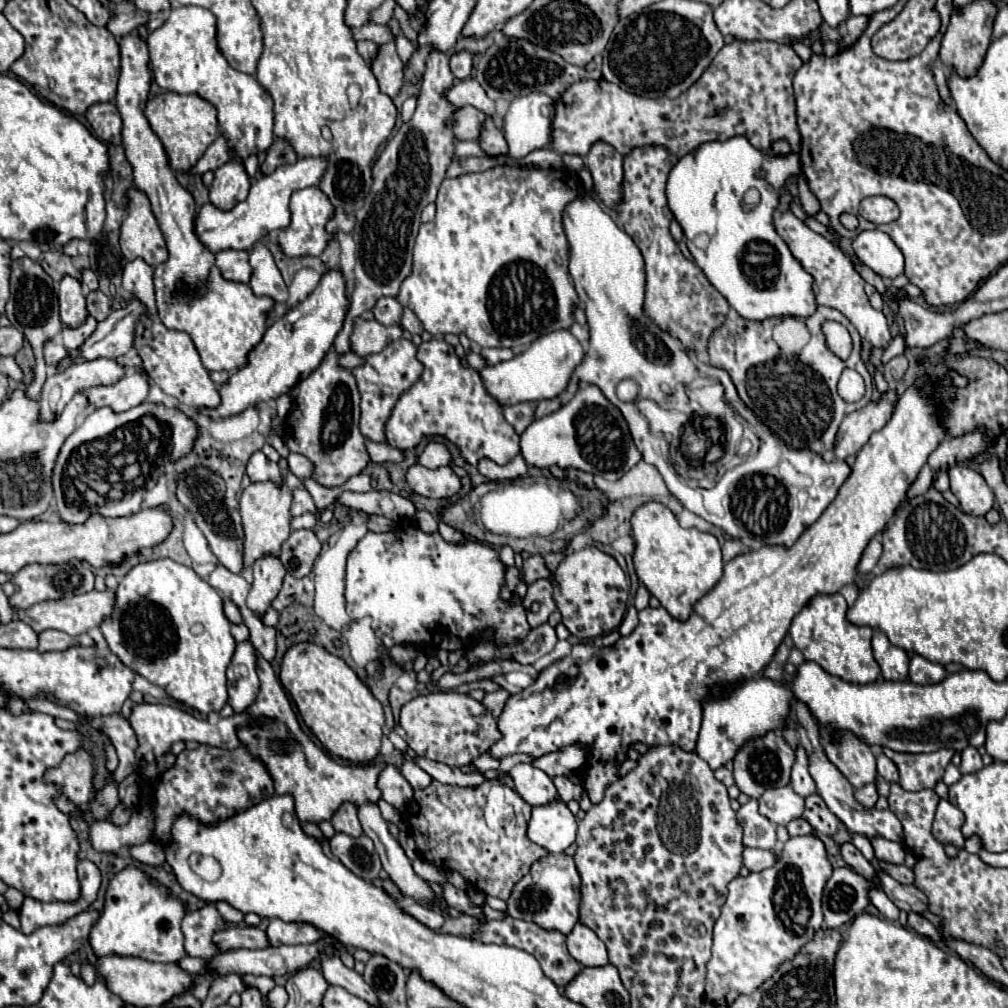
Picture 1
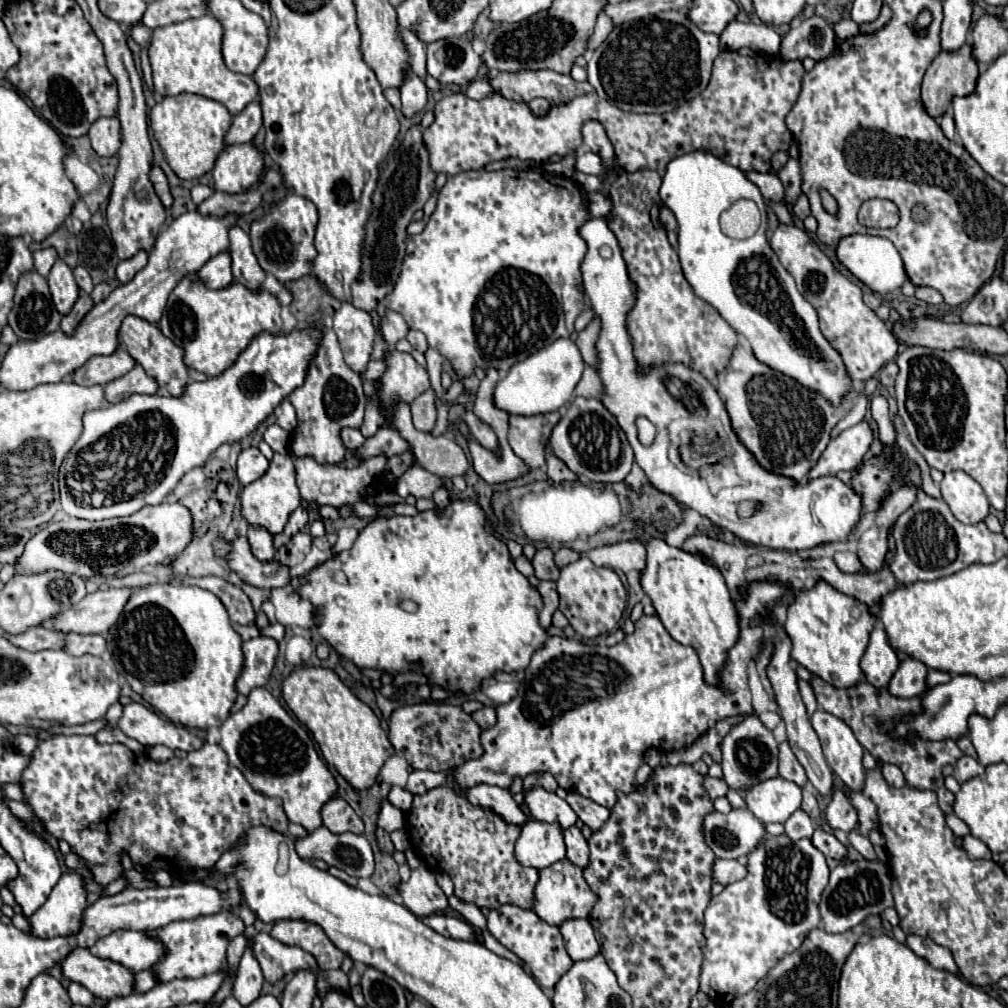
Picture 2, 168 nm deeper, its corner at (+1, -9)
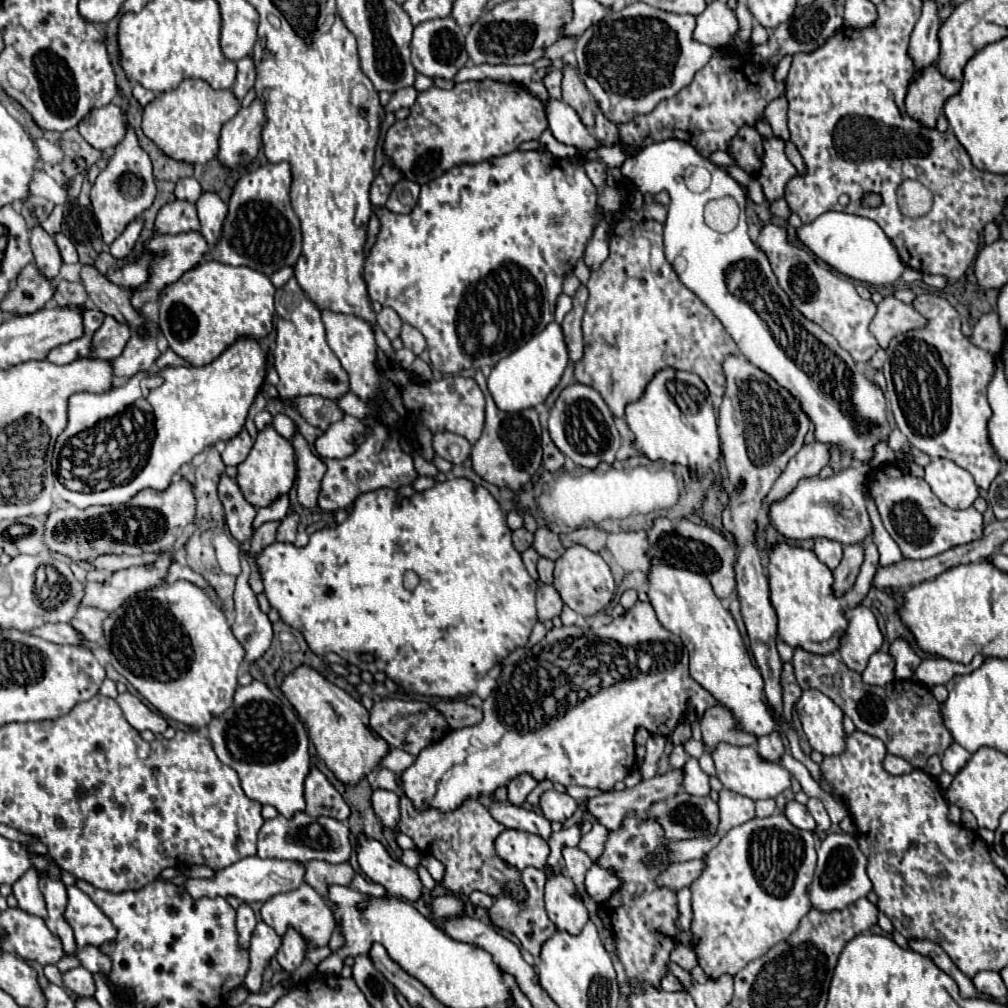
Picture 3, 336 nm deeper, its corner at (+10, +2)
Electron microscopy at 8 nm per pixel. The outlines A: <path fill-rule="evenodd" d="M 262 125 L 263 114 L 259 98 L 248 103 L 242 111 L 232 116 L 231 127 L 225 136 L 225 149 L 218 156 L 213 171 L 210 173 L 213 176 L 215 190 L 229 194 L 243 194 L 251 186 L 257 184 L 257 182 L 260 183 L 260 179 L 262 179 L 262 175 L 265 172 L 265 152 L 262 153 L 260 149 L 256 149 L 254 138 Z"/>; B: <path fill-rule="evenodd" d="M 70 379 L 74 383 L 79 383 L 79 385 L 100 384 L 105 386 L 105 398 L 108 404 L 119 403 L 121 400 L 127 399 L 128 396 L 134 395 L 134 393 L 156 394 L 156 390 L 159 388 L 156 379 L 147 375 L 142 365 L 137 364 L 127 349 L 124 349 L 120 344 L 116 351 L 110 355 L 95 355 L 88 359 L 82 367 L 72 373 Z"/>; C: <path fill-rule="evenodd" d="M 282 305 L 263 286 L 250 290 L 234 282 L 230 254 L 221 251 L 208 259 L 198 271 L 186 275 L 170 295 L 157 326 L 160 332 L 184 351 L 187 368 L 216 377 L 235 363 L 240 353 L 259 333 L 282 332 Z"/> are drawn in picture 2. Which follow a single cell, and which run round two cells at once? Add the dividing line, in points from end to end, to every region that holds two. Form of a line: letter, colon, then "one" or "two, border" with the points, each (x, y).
A: two, border (253, 139), (246, 142), (230, 143), (225, 146)
B: two, border (137, 364), (120, 375), (104, 385)
C: two, border (196, 272), (195, 275), (212, 289), (222, 288), (233, 282)

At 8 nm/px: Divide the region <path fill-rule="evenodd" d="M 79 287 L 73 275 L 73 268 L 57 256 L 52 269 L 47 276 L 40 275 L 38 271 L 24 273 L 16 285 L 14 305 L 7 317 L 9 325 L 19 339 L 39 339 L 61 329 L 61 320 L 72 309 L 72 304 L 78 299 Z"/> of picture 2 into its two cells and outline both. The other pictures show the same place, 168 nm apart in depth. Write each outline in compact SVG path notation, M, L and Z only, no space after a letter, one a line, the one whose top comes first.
M57 256L45 279L47 279L54 306L60 315L66 315L72 309L72 304L78 299L80 292L73 275L73 268Z
M28 271L20 277L13 301L7 325L19 339L39 339L61 329L63 316L52 302L47 279L38 271Z

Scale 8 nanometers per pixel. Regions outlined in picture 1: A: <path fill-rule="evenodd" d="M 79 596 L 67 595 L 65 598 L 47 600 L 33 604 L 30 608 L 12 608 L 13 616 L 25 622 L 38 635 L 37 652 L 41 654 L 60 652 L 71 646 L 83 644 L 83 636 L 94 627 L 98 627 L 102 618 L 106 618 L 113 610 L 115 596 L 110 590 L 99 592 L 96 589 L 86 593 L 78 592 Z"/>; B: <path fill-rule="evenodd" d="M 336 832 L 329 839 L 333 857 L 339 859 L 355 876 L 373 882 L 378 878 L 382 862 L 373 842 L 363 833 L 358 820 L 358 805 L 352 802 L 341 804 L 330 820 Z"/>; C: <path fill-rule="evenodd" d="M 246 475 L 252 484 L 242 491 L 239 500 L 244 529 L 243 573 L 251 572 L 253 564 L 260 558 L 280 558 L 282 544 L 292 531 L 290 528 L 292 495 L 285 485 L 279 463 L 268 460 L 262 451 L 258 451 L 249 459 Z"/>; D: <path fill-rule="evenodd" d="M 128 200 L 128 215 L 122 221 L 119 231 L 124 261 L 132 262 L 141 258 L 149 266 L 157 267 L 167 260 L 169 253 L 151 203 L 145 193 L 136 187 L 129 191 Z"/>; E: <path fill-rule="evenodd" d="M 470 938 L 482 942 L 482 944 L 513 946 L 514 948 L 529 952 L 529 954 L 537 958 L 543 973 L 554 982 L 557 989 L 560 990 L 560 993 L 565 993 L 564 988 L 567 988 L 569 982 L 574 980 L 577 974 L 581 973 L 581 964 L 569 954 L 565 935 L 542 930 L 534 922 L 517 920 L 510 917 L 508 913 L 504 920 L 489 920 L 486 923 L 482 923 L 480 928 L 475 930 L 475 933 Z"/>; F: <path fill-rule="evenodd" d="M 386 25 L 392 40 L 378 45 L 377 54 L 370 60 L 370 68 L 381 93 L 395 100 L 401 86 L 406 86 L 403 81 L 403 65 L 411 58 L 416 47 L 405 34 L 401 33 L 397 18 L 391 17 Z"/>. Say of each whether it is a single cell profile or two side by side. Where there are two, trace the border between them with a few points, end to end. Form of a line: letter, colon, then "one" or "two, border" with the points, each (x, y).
A: two, border (38, 635), (44, 629), (58, 629), (80, 637)
B: two, border (362, 832), (358, 837), (352, 837), (347, 833), (336, 833)
C: two, border (283, 481), (279, 486), (272, 481), (252, 483)
D: one
E: one
F: two, border (400, 32), (396, 36), (395, 46), (398, 55), (404, 62)

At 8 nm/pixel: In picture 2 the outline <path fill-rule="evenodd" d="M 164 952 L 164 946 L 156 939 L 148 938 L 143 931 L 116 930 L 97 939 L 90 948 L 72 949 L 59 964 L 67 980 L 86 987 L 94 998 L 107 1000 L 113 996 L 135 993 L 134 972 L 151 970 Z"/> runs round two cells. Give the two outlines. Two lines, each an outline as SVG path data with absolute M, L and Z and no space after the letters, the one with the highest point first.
M116 930L100 937L89 950L95 957L120 963L132 972L151 970L165 952L156 939L134 930Z
M89 948L72 949L59 964L67 980L86 987L94 998L107 1000L135 993L134 972L120 963L95 957Z

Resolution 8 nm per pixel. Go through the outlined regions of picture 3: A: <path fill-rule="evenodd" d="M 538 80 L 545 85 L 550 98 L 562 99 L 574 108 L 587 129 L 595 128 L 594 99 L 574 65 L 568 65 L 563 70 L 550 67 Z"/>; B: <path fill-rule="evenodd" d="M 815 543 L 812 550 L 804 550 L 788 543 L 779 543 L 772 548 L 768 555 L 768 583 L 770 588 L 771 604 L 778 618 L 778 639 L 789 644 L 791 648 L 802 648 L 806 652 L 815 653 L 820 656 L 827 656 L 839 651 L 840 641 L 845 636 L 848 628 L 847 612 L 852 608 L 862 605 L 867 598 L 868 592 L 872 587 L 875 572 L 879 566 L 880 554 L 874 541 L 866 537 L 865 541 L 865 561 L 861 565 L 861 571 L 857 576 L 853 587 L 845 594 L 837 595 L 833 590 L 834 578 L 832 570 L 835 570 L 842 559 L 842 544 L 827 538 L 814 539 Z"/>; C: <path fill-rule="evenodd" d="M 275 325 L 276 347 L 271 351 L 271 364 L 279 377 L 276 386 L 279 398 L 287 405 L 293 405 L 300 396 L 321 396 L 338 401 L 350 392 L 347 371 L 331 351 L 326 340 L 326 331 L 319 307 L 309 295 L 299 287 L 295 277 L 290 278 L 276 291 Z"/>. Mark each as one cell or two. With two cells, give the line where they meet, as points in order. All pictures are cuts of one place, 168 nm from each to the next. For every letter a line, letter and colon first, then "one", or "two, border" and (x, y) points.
A: two, border (562, 70), (561, 84), (562, 98)
B: two, border (812, 550), (816, 557), (831, 570)
C: one

